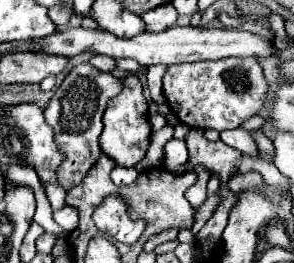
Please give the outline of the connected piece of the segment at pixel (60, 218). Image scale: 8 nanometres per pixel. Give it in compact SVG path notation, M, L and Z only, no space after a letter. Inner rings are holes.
M65 206L65 208L61 208L59 212L53 212L53 218L55 218L55 222L63 228L63 230L67 230L67 232L71 232L71 230L75 230L77 228L77 220L79 220L79 212L75 212L75 208L73 206Z

